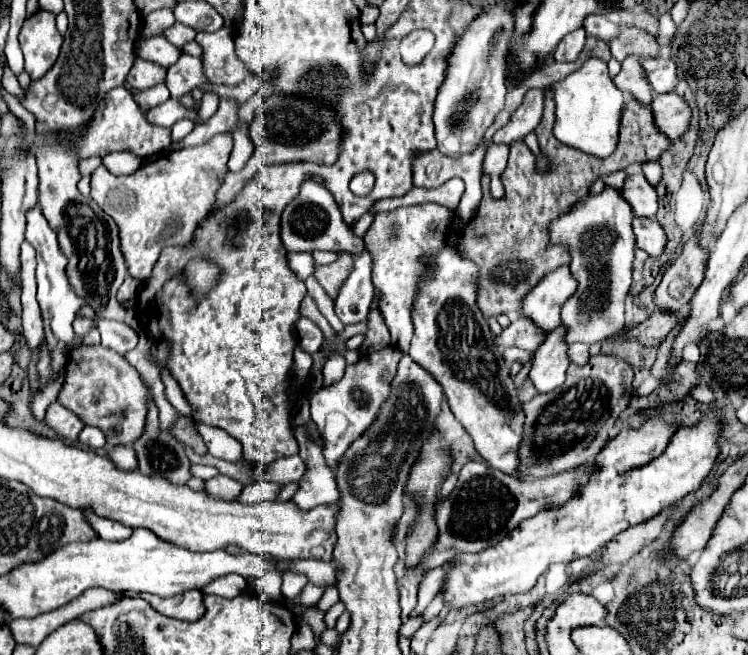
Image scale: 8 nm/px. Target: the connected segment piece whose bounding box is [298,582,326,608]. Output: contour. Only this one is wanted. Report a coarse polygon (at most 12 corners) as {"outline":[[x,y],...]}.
{"outline":[[308,582],[298,602],[314,606],[326,590],[324,584]]}

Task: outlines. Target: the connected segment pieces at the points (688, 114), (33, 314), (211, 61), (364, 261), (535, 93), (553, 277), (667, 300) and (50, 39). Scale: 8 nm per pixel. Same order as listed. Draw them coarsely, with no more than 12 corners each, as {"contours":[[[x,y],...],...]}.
{"contours":[[[678,94],[654,96],[656,126],[670,140],[688,132],[692,108]],[[20,247],[22,324],[30,350],[46,343],[36,300],[36,251]],[[228,28],[198,32],[204,74],[212,84],[236,86],[244,62]],[[370,256],[354,260],[354,272],[334,302],[344,324],[366,320],[374,286]],[[528,90],[510,122],[494,134],[494,144],[524,140],[540,124],[542,90]],[[570,266],[550,272],[524,298],[524,316],[546,332],[578,288]],[[700,234],[668,266],[654,302],[686,316],[710,252]],[[54,14],[26,18],[18,40],[26,72],[40,80],[56,62],[62,36]]]}

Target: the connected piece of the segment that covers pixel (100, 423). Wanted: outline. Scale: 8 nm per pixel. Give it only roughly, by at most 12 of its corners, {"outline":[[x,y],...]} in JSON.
{"outline":[[76,346],[60,404],[110,448],[146,428],[148,388],[102,346]]}

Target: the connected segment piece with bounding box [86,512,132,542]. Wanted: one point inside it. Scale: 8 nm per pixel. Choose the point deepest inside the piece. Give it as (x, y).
(107, 529)

